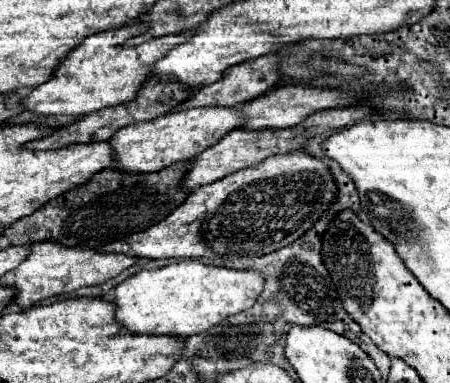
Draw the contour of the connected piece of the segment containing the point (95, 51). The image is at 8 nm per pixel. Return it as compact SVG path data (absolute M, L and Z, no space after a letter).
M130 24L116 30L100 32L88 36L78 48L74 48L68 58L58 66L56 74L34 88L26 98L22 98L22 106L30 112L40 114L92 114L108 106L118 106L134 100L138 96L138 88L150 78L150 68L154 68L154 60L158 56L166 56L166 48L174 48L182 36L162 36L140 46L124 46L124 42L132 36L146 32L142 24Z

